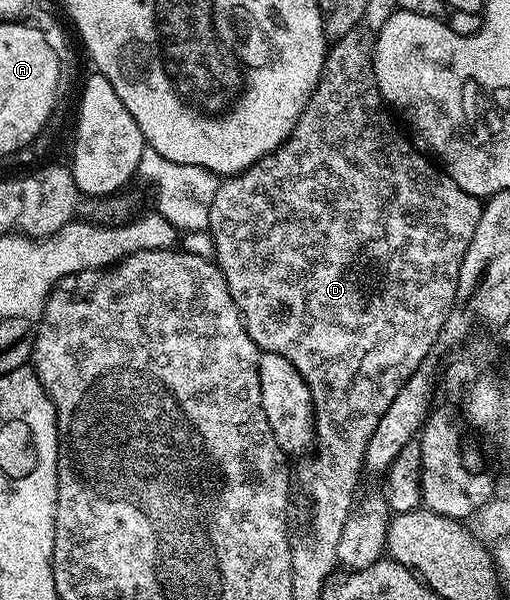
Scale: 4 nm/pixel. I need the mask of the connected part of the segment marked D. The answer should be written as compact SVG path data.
M364 23L355 25L353 29L346 31L346 35L331 42L328 55L324 58L320 82L316 84L316 90L312 92L312 98L306 103L292 134L274 152L268 153L261 161L254 162L249 169L225 176L221 180L214 195L214 203L210 203L207 227L207 232L212 233L212 245L216 248L214 260L226 279L226 287L242 315L250 339L254 339L260 350L282 355L284 359L294 363L312 396L316 439L310 455L301 460L305 461L301 463L300 470L295 470L294 477L299 488L301 485L312 500L312 535L300 537L304 542L304 549L300 549L300 565L308 569L308 565L316 561L316 565L320 565L320 569L316 569L320 577L325 577L324 565L328 565L328 541L336 537L336 529L342 529L357 500L356 487L360 483L360 473L365 472L367 444L374 435L374 427L378 427L378 419L386 415L386 407L394 403L394 395L402 391L410 375L414 375L414 371L418 371L418 367L433 352L432 348L437 348L448 312L456 303L458 271L462 267L466 247L470 247L470 239L474 239L474 230L478 228L482 208L481 198L462 191L462 187L458 187L458 183L454 183L454 179L450 179L448 172L431 156L425 155L407 136L404 138L400 134L401 126L385 105L384 96L378 91L378 83L374 79L372 48L376 45L376 35L366 26Z

